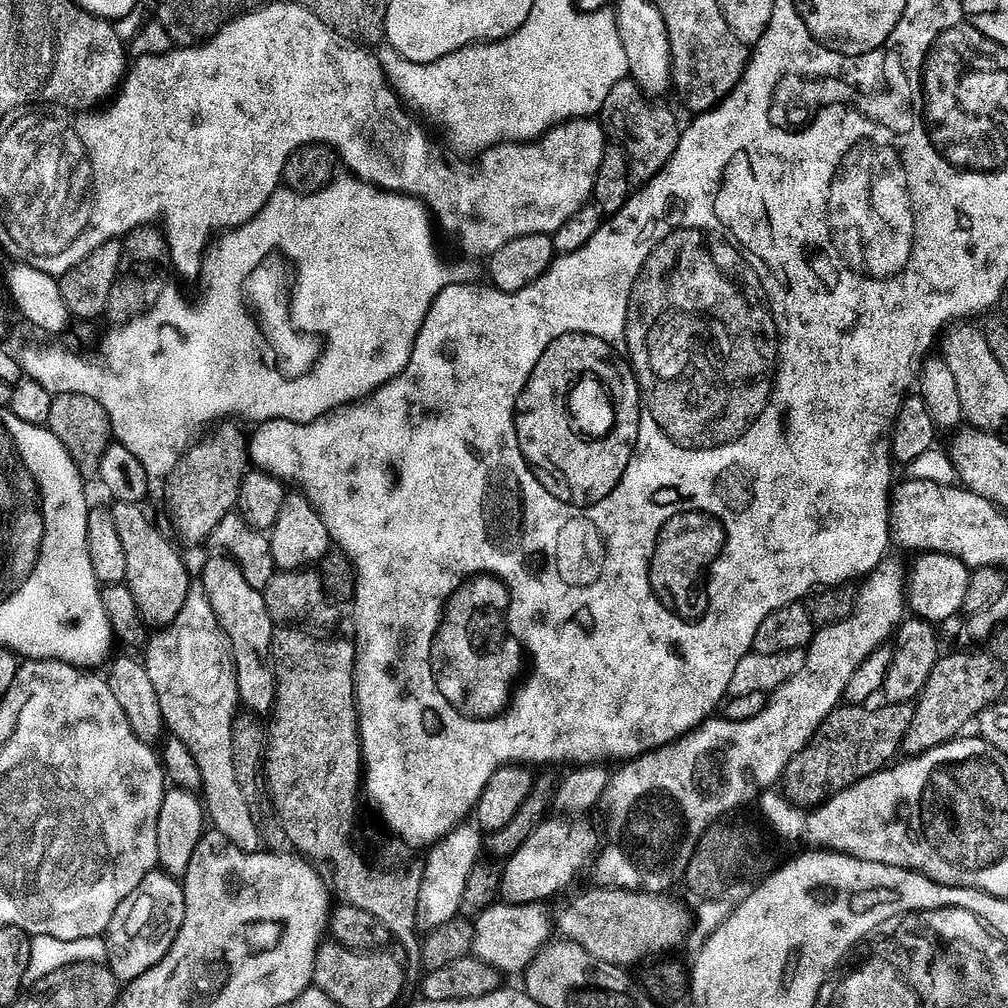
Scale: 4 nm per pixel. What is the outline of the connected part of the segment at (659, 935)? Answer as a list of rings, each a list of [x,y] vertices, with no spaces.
[[[595,886],[580,892],[557,916],[554,924],[563,939],[582,946],[594,958],[619,968],[641,965],[644,956],[659,957],[671,948],[680,948],[688,938],[693,917],[687,916],[672,900],[660,896],[647,896],[644,890],[628,892],[626,889]]]

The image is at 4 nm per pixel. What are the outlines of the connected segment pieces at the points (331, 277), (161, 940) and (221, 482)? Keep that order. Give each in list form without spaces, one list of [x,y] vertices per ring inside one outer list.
[[[341,178],[335,184],[329,186],[322,194],[317,196],[299,196],[297,192],[291,190],[280,190],[273,196],[264,210],[258,217],[244,228],[237,232],[229,233],[223,237],[224,240],[224,260],[220,260],[216,264],[216,273],[212,276],[212,281],[208,284],[208,293],[204,296],[204,301],[192,309],[184,300],[172,300],[161,303],[159,307],[148,313],[147,323],[152,324],[168,324],[168,328],[172,332],[180,335],[178,343],[184,346],[184,352],[192,352],[192,356],[188,356],[188,360],[180,360],[180,368],[188,368],[188,372],[192,372],[192,376],[200,376],[200,380],[204,380],[204,392],[200,392],[200,404],[195,404],[194,412],[200,422],[212,420],[215,416],[224,416],[220,418],[240,418],[236,416],[245,416],[248,420],[256,420],[255,422],[263,422],[265,420],[289,420],[295,424],[312,424],[315,420],[325,419],[329,414],[335,413],[341,408],[346,408],[350,404],[355,404],[361,400],[367,400],[372,393],[377,392],[382,386],[389,384],[394,378],[398,378],[408,368],[408,363],[412,357],[412,351],[416,345],[418,334],[422,330],[422,326],[426,322],[426,318],[430,314],[432,304],[438,298],[438,294],[442,294],[442,290],[450,282],[448,276],[448,268],[440,261],[440,252],[436,249],[438,244],[437,233],[434,232],[428,236],[428,220],[424,220],[424,212],[420,212],[420,208],[416,208],[416,204],[408,204],[408,200],[392,200],[392,192],[386,192],[381,188],[375,188],[371,184],[364,183],[357,178]]]
[[[157,870],[140,883],[138,890],[126,898],[114,910],[112,921],[106,933],[108,955],[106,963],[112,969],[117,981],[131,982],[137,980],[146,970],[158,966],[162,958],[174,946],[180,928],[184,925],[186,898],[184,885],[175,876]]]
[[[224,422],[209,440],[193,443],[181,458],[180,467],[167,481],[168,508],[176,528],[188,540],[207,541],[227,516],[237,511],[244,478],[250,471],[248,440],[239,423]]]

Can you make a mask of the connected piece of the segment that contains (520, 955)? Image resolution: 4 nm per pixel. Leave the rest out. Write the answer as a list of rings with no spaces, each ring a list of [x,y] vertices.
[[[497,902],[475,917],[476,937],[472,950],[477,960],[497,968],[501,974],[527,972],[530,962],[539,954],[541,948],[549,943],[554,924],[546,913],[538,906],[516,907]]]

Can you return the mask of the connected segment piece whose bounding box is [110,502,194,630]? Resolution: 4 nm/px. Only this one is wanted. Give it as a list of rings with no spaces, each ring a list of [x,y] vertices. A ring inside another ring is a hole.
[[[113,503],[110,511],[114,518],[114,526],[118,526],[118,534],[122,538],[122,550],[126,550],[126,585],[133,592],[134,600],[138,604],[141,618],[149,629],[163,630],[182,614],[182,606],[186,606],[188,591],[194,587],[194,580],[188,577],[188,568],[182,557],[176,553],[176,548],[156,529],[156,524],[143,512],[139,504]]]

